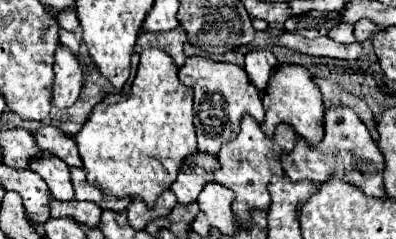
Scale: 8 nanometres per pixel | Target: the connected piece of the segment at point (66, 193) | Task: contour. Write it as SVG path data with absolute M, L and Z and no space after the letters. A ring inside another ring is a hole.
M42 152L40 160L32 160L30 168L46 180L46 184L52 192L52 198L58 198L58 200L74 198L70 170L68 170L68 164L64 164L64 160L56 160L56 156L44 156L44 152Z

